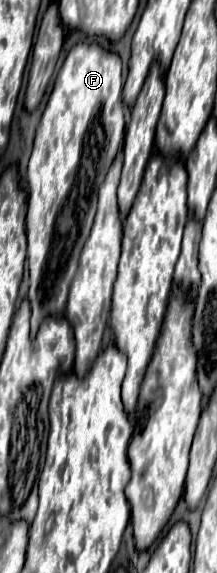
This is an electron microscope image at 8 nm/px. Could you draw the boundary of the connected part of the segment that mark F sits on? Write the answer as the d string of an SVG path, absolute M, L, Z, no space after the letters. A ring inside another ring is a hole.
M77 44L67 54L47 108L35 134L33 154L27 166L27 266L31 276L29 302L31 302L31 336L37 336L41 322L47 316L63 316L69 296L69 286L79 266L83 244L89 238L95 212L97 212L97 190L103 184L117 152L123 148L125 138L125 112L121 102L121 58L119 54L103 50L99 44Z

